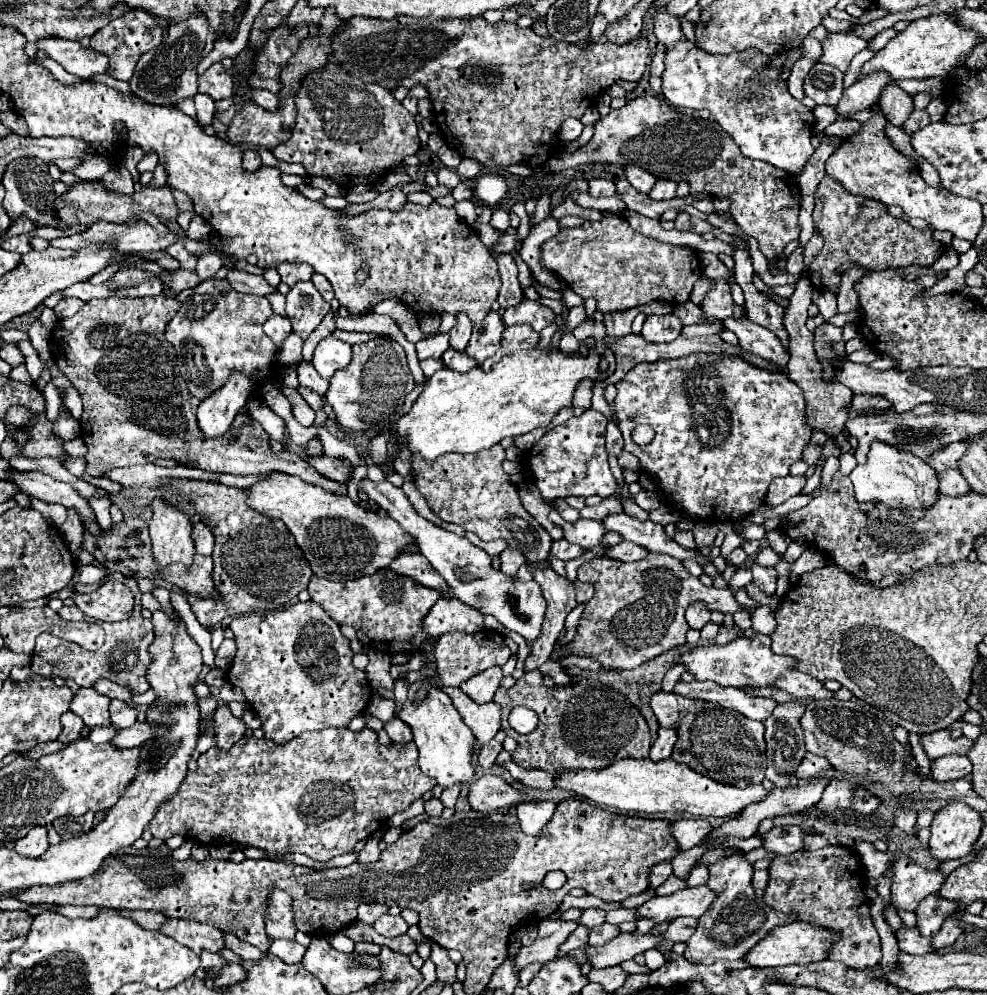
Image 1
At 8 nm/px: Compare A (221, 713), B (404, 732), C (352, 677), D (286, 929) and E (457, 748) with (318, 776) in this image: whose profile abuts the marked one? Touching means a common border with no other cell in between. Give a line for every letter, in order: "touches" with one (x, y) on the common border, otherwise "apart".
A: touches (229, 747)
B: touches (403, 743)
C: touches (302, 732)
D: apart
E: touches (418, 764)

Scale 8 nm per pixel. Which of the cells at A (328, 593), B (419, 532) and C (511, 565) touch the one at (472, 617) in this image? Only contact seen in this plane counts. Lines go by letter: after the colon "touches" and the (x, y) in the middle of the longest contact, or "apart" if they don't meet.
A: touches (424, 618)
B: touches (471, 606)
C: apart

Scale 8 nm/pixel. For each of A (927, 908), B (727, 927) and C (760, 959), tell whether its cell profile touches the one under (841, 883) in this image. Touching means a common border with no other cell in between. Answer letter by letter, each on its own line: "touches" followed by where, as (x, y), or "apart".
A: apart
B: touches (777, 911)
C: touches (823, 928)

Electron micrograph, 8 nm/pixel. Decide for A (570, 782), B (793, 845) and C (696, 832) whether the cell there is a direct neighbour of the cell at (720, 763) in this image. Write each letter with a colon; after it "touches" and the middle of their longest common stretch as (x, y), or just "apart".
A: touches (711, 777)
B: apart
C: apart

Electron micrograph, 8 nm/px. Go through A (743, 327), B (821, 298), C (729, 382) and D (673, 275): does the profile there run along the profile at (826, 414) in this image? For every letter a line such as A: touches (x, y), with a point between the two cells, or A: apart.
A: touches (788, 360)
B: touches (811, 295)
C: touches (803, 399)
D: apart

